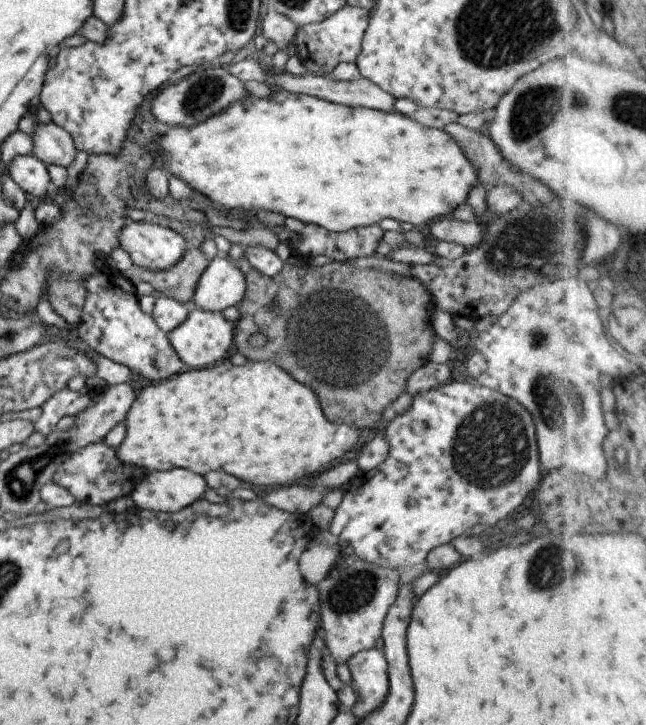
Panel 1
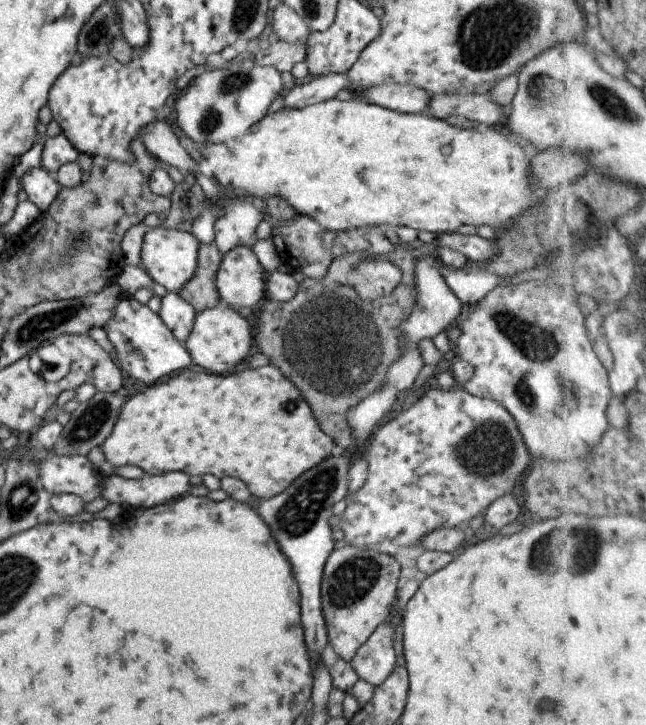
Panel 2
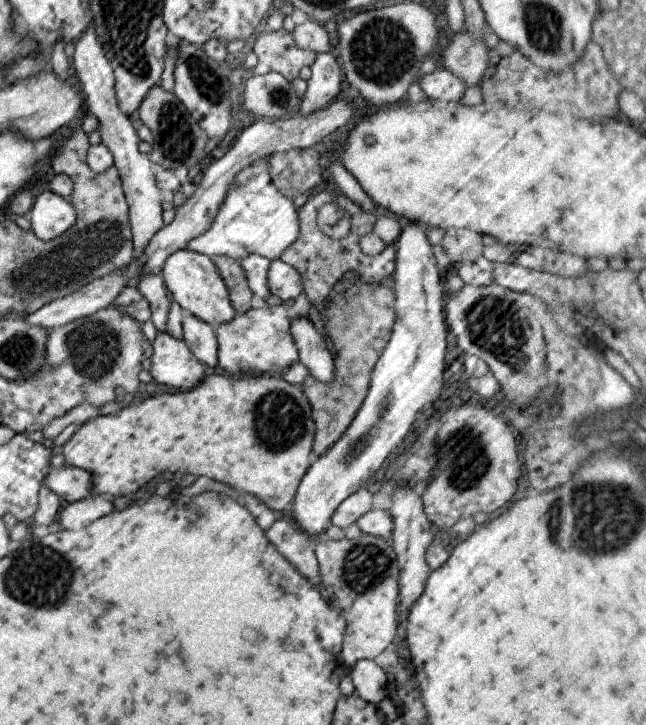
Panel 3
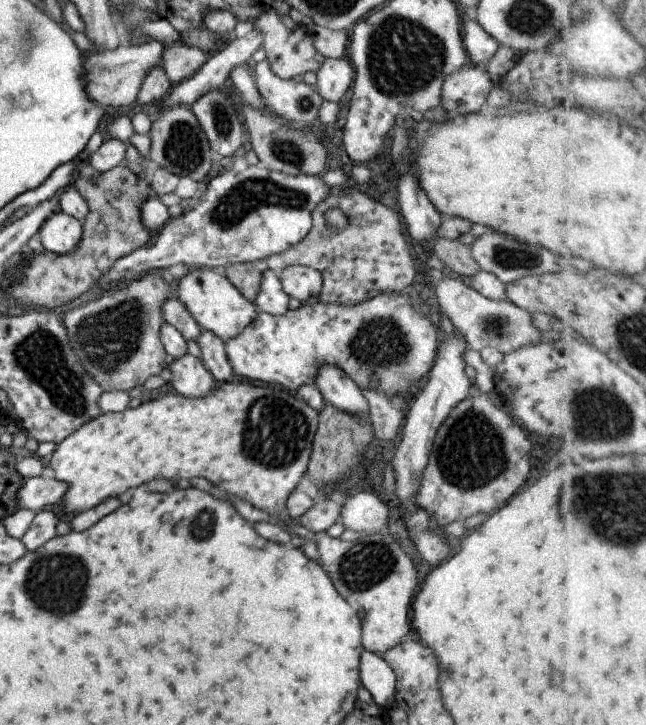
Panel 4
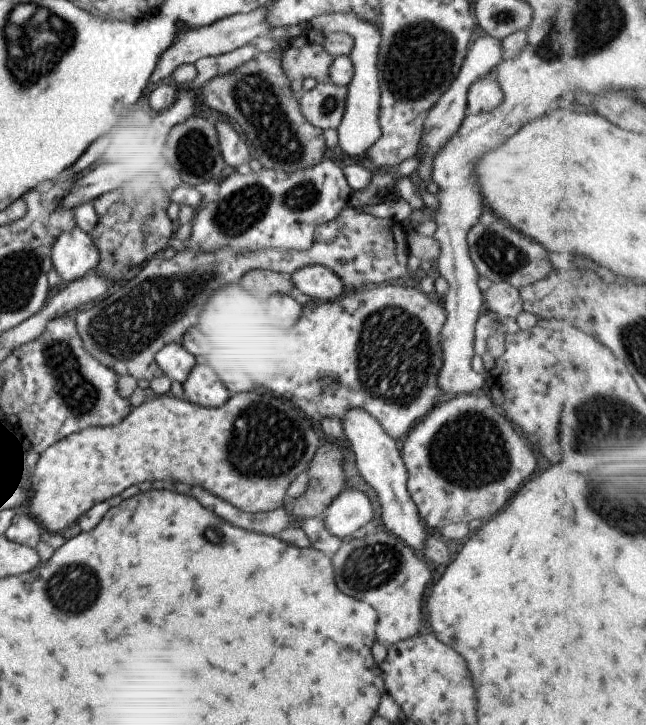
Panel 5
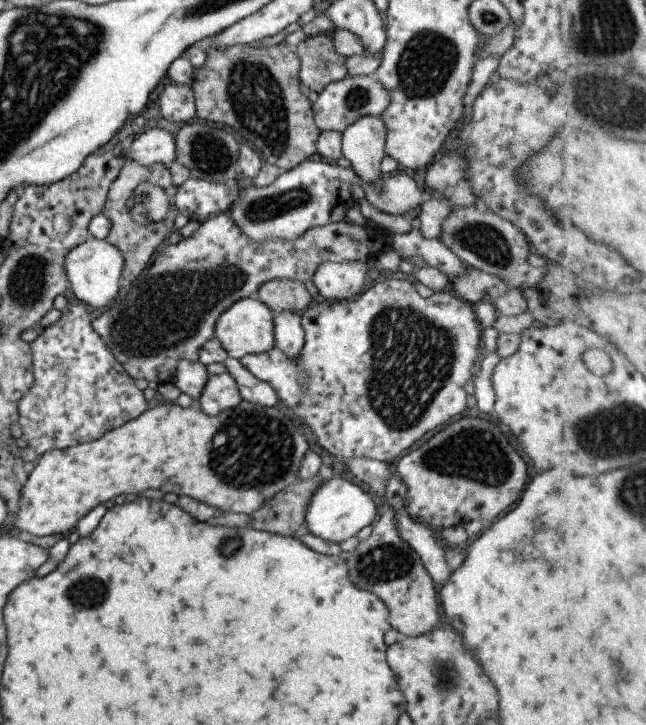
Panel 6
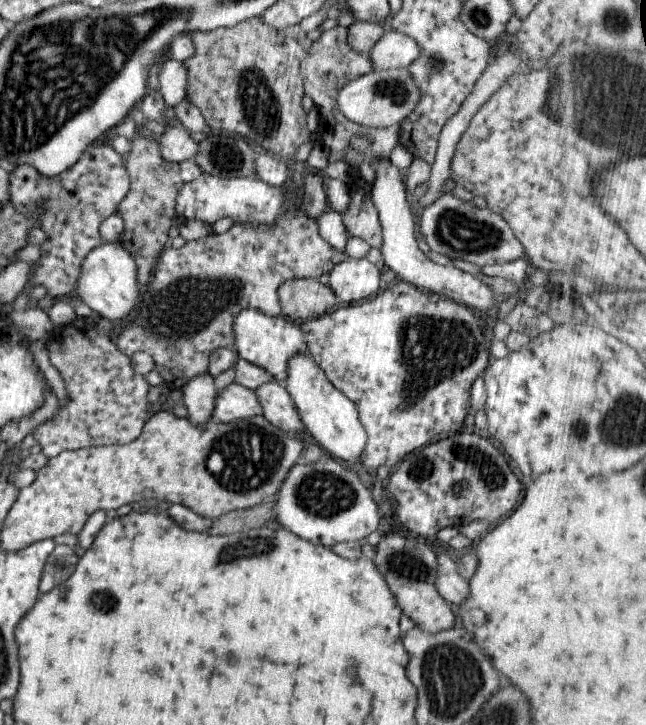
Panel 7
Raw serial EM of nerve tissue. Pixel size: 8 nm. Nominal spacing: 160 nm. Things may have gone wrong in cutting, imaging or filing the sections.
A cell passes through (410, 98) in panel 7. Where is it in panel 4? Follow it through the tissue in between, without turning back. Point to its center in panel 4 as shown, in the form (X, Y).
(294, 101)

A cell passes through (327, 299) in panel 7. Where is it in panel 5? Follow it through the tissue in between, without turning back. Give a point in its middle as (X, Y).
(260, 283)

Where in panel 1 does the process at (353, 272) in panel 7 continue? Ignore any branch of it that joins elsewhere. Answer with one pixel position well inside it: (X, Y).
(221, 284)

